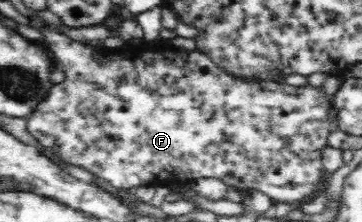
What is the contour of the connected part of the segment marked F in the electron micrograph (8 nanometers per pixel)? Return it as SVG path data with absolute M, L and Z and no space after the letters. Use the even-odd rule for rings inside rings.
M31 17L31 18L29 18L29 19L30 19L30 20L31 20L31 23L33 23L33 27L35 27L35 29L37 29L37 31L39 31L39 33L41 33L41 35L43 35L43 37L44 37L44 39L45 39L45 41L44 41L44 43L45 43L45 44L46 44L46 47L47 47L47 49L48 49L48 50L49 50L49 51L50 51L50 52L51 52L51 53L52 53L52 56L53 56L53 59L55 59L55 61L57 61L57 63L59 63L59 64L60 64L60 65L61 65L61 67L62 67L62 68L63 68L63 71L64 71L64 74L65 74L65 80L64 80L64 81L63 81L63 82L62 82L62 83L59 83L59 84L55 84L55 85L54 85L54 86L53 86L53 87L52 87L52 88L51 88L51 89L50 89L50 90L49 90L49 93L48 93L48 94L47 94L47 97L46 97L46 98L45 98L45 99L44 99L44 100L43 100L43 101L41 101L41 103L40 103L40 105L39 105L39 106L37 106L37 109L36 109L36 110L35 110L35 111L34 111L34 112L33 112L33 113L32 113L32 114L31 114L31 115L30 115L30 116L29 116L29 117L27 117L27 119L26 119L26 128L27 128L27 129L28 129L28 132L29 132L29 133L30 133L30 134L31 134L31 135L32 135L32 136L33 136L33 137L35 137L35 139L36 139L36 140L37 140L37 141L38 141L38 142L39 142L39 143L40 143L40 144L41 144L41 145L44 145L44 146L45 146L45 147L51 147L51 149L55 149L55 150L56 150L56 153L57 153L57 154L58 154L58 155L62 155L62 159L64 159L64 161L68 161L68 163L72 163L72 164L73 164L73 165L77 165L77 166L79 166L79 167L83 167L83 168L85 168L85 169L87 169L87 170L89 170L89 171L91 171L91 173L94 173L94 175L98 175L98 176L99 176L99 177L103 177L103 178L105 178L105 179L106 179L106 180L107 180L107 181L108 181L108 182L109 182L109 183L111 183L111 185L112 185L112 186L113 186L113 187L116 187L116 188L117 188L117 189L131 189L131 188L134 188L134 187L141 187L141 186L154 186L154 187L155 187L155 186L157 186L157 185L170 185L170 186L172 186L172 189L174 189L174 187L177 187L177 185L179 185L179 184L183 184L183 183L187 183L187 184L190 184L190 183L191 183L191 182L193 182L193 181L195 181L195 179L197 179L197 178L202 178L202 177L207 177L207 178L217 178L217 179L219 179L219 180L221 180L221 182L223 182L223 183L225 183L225 185L227 185L227 187L229 187L229 186L233 186L233 187L236 187L236 188L237 188L237 189L238 189L238 190L242 190L242 191L244 191L244 193L247 193L247 194L249 194L249 193L251 193L251 191L253 191L253 189L257 189L257 191L261 191L261 193L265 193L265 195L267 195L267 196L269 196L269 197L270 197L270 199L271 199L271 200L275 200L275 201L279 201L279 202L281 202L281 203L288 203L288 204L290 204L290 203L295 203L295 201L303 201L303 199L307 199L307 197L311 197L311 195L313 195L313 193L317 193L317 189L323 189L323 187L321 187L321 181L323 181L323 170L324 170L324 167L323 167L323 150L324 150L324 149L325 149L325 148L326 148L326 147L327 147L327 146L328 146L328 144L327 144L327 137L329 137L329 133L331 133L331 131L334 131L334 130L337 130L337 129L338 129L338 127L337 127L337 125L336 125L336 124L335 124L335 122L333 122L333 121L331 121L331 119L329 119L329 113L331 113L331 101L329 101L329 97L327 97L327 95L326 95L326 94L325 94L325 93L324 93L324 92L323 92L323 89L319 89L319 87L313 87L313 85L311 85L311 84L309 84L309 85L307 85L307 86L306 86L306 87L297 87L297 86L295 86L295 85L289 85L289 84L287 84L287 83L285 83L285 82L281 82L281 81L273 81L273 80L269 80L269 79L259 79L259 78L258 78L258 77L256 77L256 76L254 76L254 77L248 77L248 76L242 76L242 77L237 77L237 76L236 76L236 75L235 75L235 74L234 74L234 73L229 73L229 72L228 72L228 71L225 71L225 70L224 70L224 69L221 69L221 68L220 68L220 67L219 67L219 66L218 66L218 65L217 65L217 64L216 64L216 63L215 63L215 62L214 62L214 61L213 61L213 60L212 60L212 59L211 59L211 58L210 58L210 57L209 57L209 56L208 56L208 55L207 55L207 54L206 54L206 53L203 53L203 52L199 52L199 51L198 51L198 50L195 50L195 51L180 51L180 50L178 50L178 49L177 49L177 47L173 47L173 43L171 43L171 42L162 42L162 41L159 41L159 43L157 43L157 47L154 47L154 46L152 46L152 45L151 45L151 44L147 44L147 43L145 43L145 42L144 42L144 43L141 43L141 44L140 44L140 45L137 45L137 46L135 46L135 47L130 47L130 46L125 46L125 45L124 45L124 46L122 46L122 47L117 47L117 51L113 51L113 49L109 49L109 51L108 51L108 50L106 50L106 48L105 48L105 47L104 47L104 46L101 46L101 47L99 47L99 49L98 49L98 48L96 48L96 47L91 47L91 46L85 46L85 45L81 45L81 43L79 43L79 42L77 42L77 41L74 41L74 40L73 40L73 39L71 39L71 37L67 37L67 35L64 35L64 34L63 34L63 33L59 33L59 31L55 31L55 29L53 29L53 27L49 27L49 24L45 24L45 21L43 21L43 19L39 19L39 17ZM209 101L219 101L219 103L221 103L221 105L225 105L225 109L223 109L223 111L215 111L215 109L213 109L213 105L209 105Z

